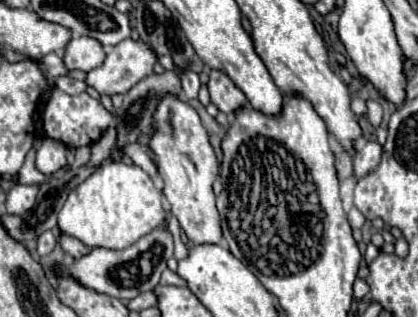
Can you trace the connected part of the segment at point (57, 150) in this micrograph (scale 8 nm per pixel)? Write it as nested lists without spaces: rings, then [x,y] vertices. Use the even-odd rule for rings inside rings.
[[[43,139],[41,147],[37,149],[37,169],[43,171],[45,175],[51,175],[53,171],[61,169],[67,163],[67,147],[61,141],[53,139]]]

